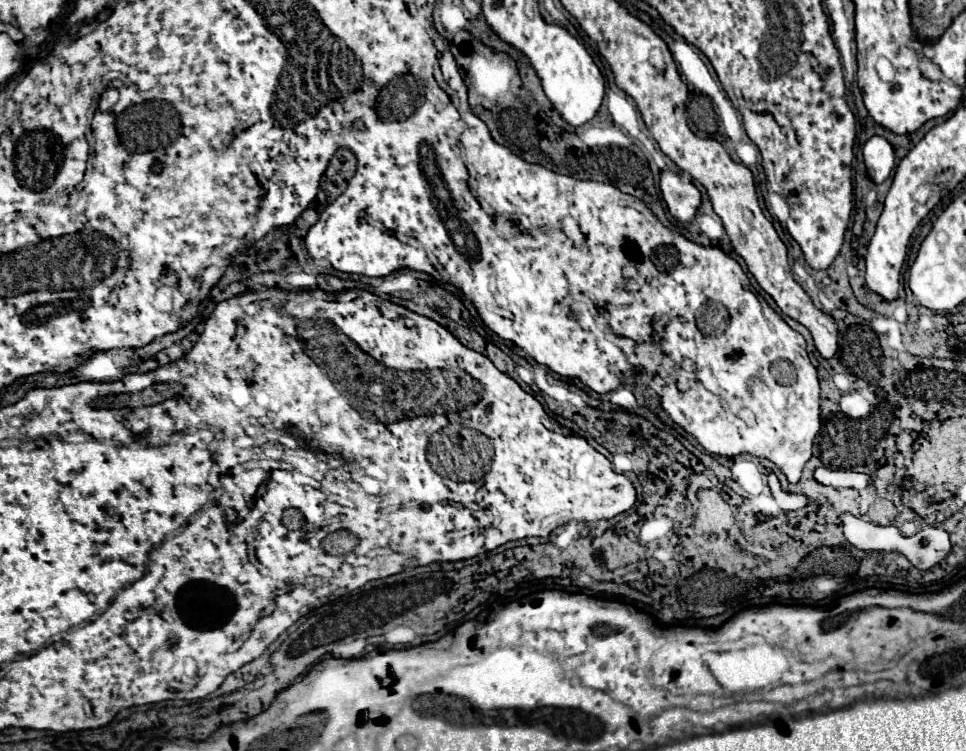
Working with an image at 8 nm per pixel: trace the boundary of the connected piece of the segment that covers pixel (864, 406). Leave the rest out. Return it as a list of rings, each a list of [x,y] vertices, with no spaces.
[[[858,392],[844,394],[840,398],[840,410],[846,416],[866,416],[870,412],[870,402],[864,396],[860,396]]]

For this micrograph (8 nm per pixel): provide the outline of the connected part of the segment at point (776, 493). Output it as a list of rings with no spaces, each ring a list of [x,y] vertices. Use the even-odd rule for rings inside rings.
[[[770,474],[768,476],[768,486],[772,490],[772,496],[774,500],[778,502],[778,506],[785,511],[798,510],[805,507],[809,500],[804,495],[796,495],[789,492],[785,492],[776,476]]]

